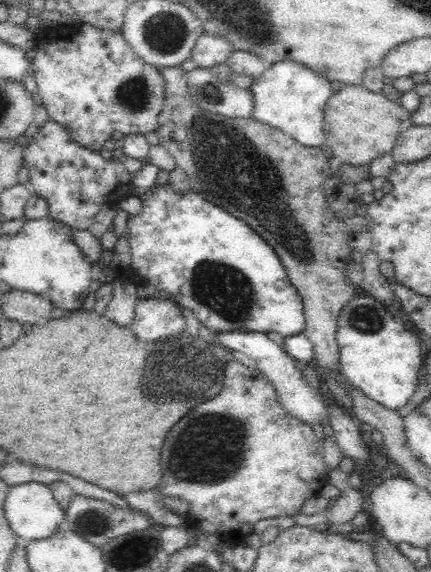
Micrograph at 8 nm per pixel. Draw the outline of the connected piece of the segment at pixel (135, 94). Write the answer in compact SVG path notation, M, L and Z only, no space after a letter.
M79 21L61 26L52 25L36 31L36 35L37 43L33 46L36 54L32 59L32 68L37 93L42 98L50 120L65 126L76 143L98 152L114 131L120 131L125 136L155 131L158 115L164 107L166 82L159 68L138 57L121 34L98 30L89 23Z

